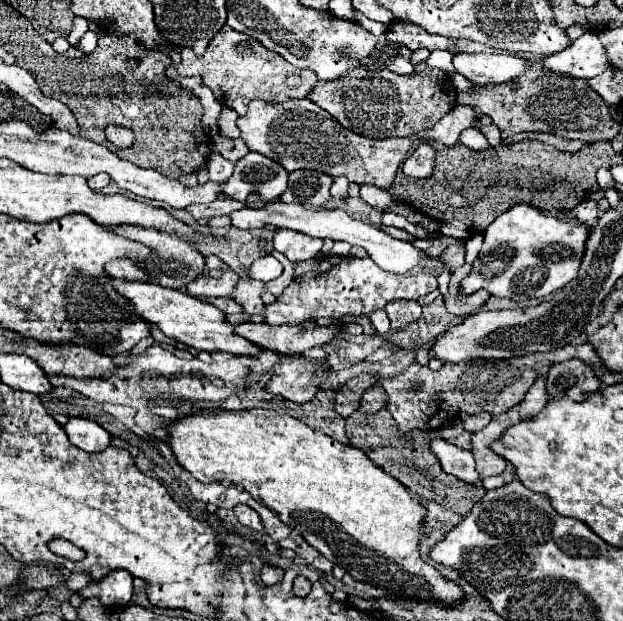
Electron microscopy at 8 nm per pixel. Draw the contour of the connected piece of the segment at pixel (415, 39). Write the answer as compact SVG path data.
M395 20L389 24L387 32L385 32L387 40L395 40L405 44L409 50L417 50L417 48L429 48L429 50L449 50L455 52L457 48L457 38L451 36L441 36L441 34L429 34L425 28L413 24L413 22L403 22L403 20Z

